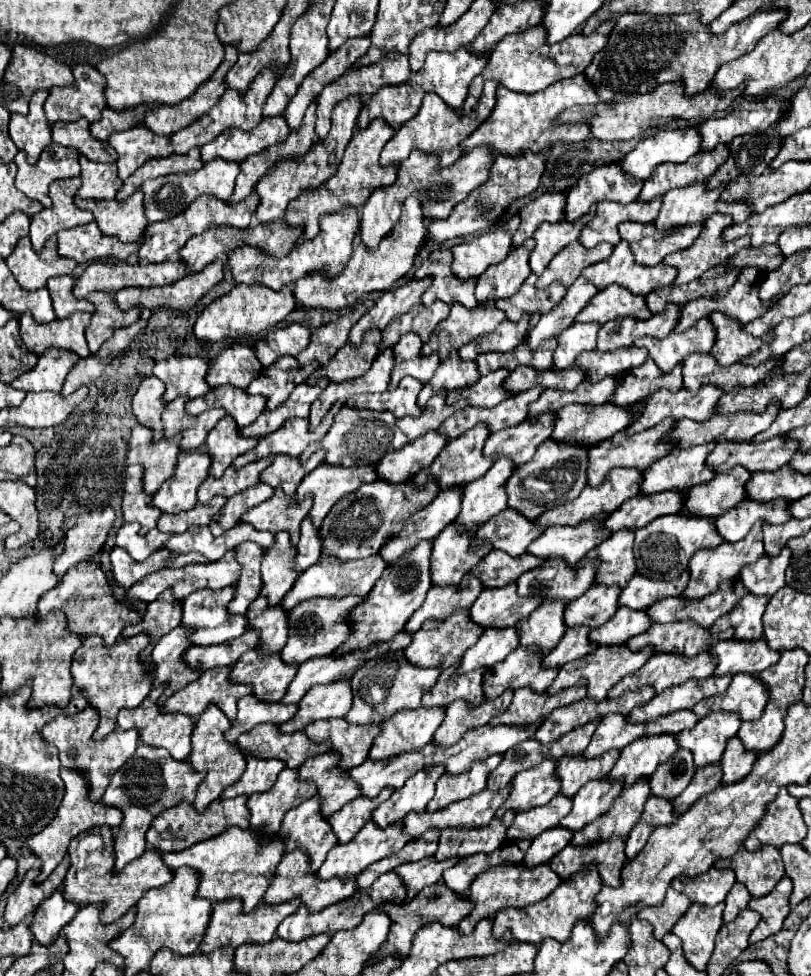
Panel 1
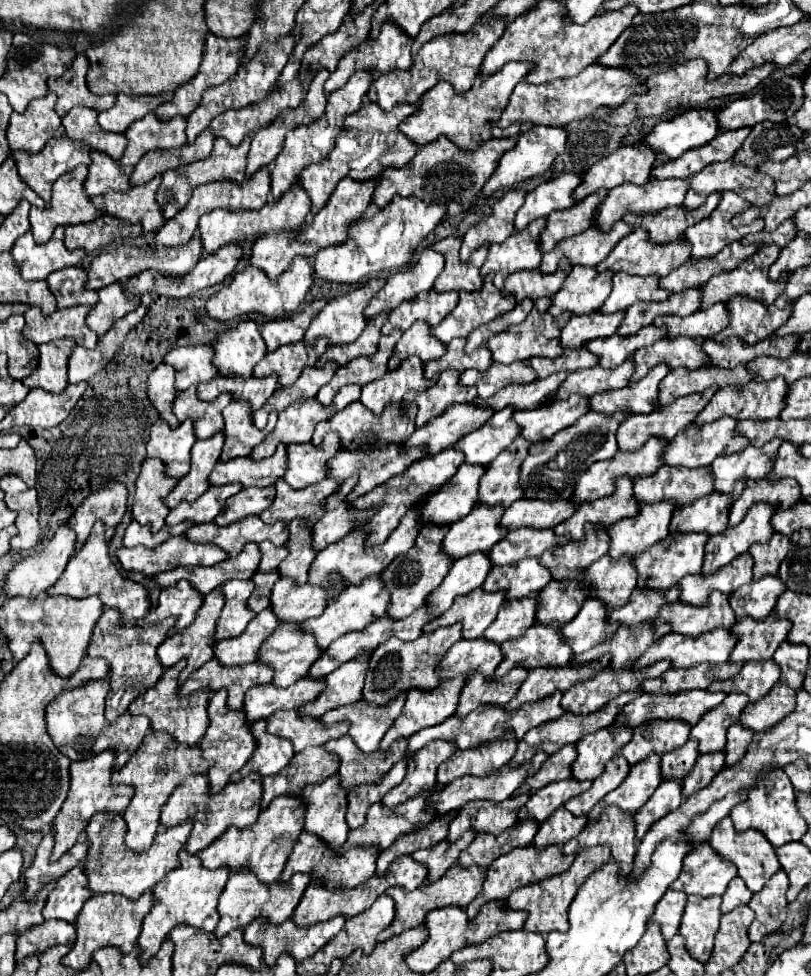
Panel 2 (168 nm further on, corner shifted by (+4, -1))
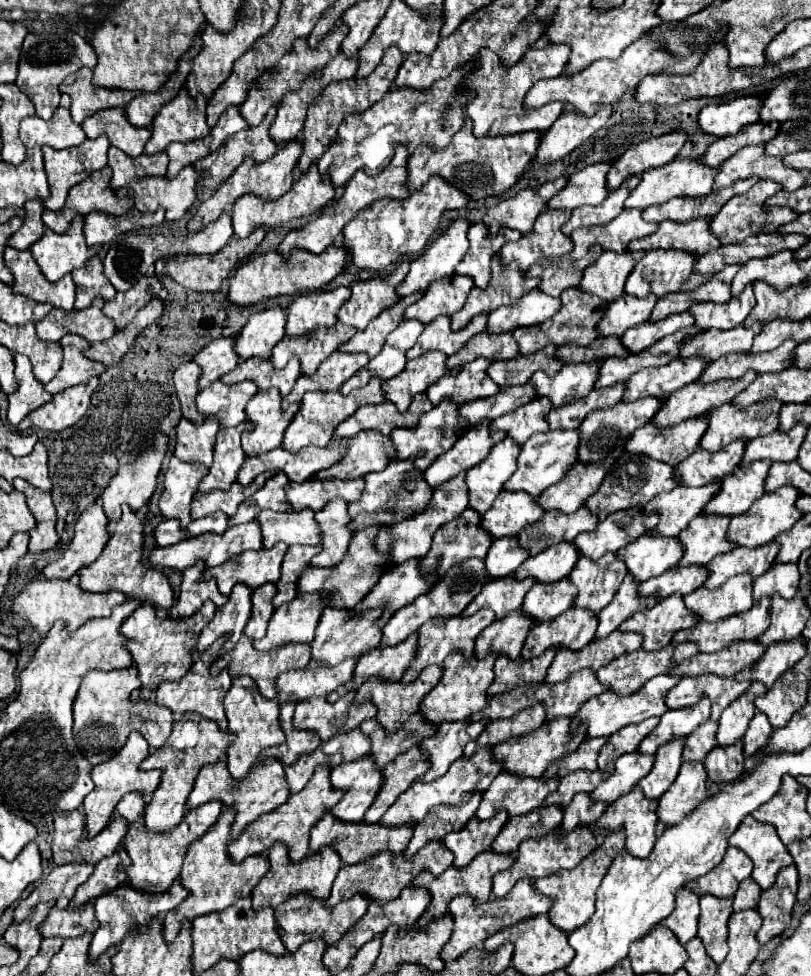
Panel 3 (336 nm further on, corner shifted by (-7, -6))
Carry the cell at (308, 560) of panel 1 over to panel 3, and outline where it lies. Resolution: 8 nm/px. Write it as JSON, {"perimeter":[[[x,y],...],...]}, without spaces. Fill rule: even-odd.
{"perimeter":[[[404,459],[404,461],[394,461],[390,467],[386,467],[380,473],[370,473],[366,475],[366,487],[360,497],[360,501],[354,501],[348,505],[348,513],[354,517],[350,523],[352,531],[362,531],[370,525],[380,525],[380,523],[398,523],[402,519],[410,519],[410,515],[418,515],[418,511],[424,511],[426,503],[430,503],[430,487],[426,487],[426,481],[422,481],[422,471],[414,469],[414,459]],[[416,481],[416,489],[410,493],[406,491],[406,483]]]}

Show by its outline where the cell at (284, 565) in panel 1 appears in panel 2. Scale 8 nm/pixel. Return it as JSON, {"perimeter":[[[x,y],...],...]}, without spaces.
{"perimeter":[[[289,522],[289,540],[287,540],[287,558],[279,564],[279,576],[291,578],[297,584],[307,582],[309,566],[315,558],[315,552],[311,550],[311,532],[309,528],[303,528],[301,522]]]}

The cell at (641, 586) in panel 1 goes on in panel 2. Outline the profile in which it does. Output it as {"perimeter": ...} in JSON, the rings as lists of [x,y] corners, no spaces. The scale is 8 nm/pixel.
{"perimeter":[[[679,534],[677,538],[665,538],[653,544],[647,552],[635,556],[631,562],[639,574],[637,588],[657,588],[667,590],[673,584],[681,582],[687,574],[699,574],[703,564],[703,546],[707,542],[707,534]]]}

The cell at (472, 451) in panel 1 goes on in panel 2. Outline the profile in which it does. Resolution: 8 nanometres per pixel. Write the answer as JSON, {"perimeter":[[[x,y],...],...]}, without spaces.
{"perimeter":[[[511,406],[495,412],[483,426],[465,434],[465,438],[455,444],[455,450],[463,452],[467,464],[487,466],[515,440],[519,426],[513,422],[511,414]]]}

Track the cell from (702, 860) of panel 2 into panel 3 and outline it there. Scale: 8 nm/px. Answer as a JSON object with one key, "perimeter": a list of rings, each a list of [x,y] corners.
{"perimeter":[[[728,847],[722,863],[710,873],[690,881],[686,887],[696,895],[714,895],[714,897],[732,897],[746,877],[752,873],[752,861],[738,847]]]}

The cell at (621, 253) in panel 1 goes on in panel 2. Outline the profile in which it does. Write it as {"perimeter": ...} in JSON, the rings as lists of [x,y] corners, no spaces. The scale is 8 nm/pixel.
{"perimeter":[[[637,228],[629,236],[625,236],[621,240],[621,244],[617,244],[611,250],[611,254],[607,256],[607,260],[603,264],[599,264],[597,270],[599,272],[603,272],[603,270],[627,272],[631,276],[667,276],[671,270],[677,270],[679,266],[683,266],[683,262],[689,260],[689,254],[691,254],[691,246],[683,238],[679,238],[673,244],[657,246],[657,244],[651,244],[647,240],[647,230],[645,228]]]}

